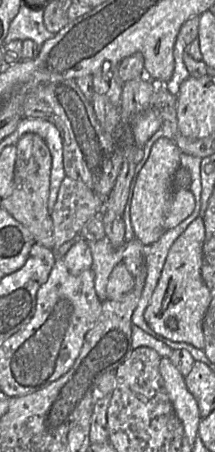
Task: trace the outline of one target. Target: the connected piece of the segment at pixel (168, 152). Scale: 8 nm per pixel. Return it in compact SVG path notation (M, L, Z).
M159 138L152 146L149 157L137 177L130 205L130 221L134 235L142 245L157 242L168 230L184 221L195 208L195 198L188 189L174 191L172 178L180 167L180 150L168 138Z

